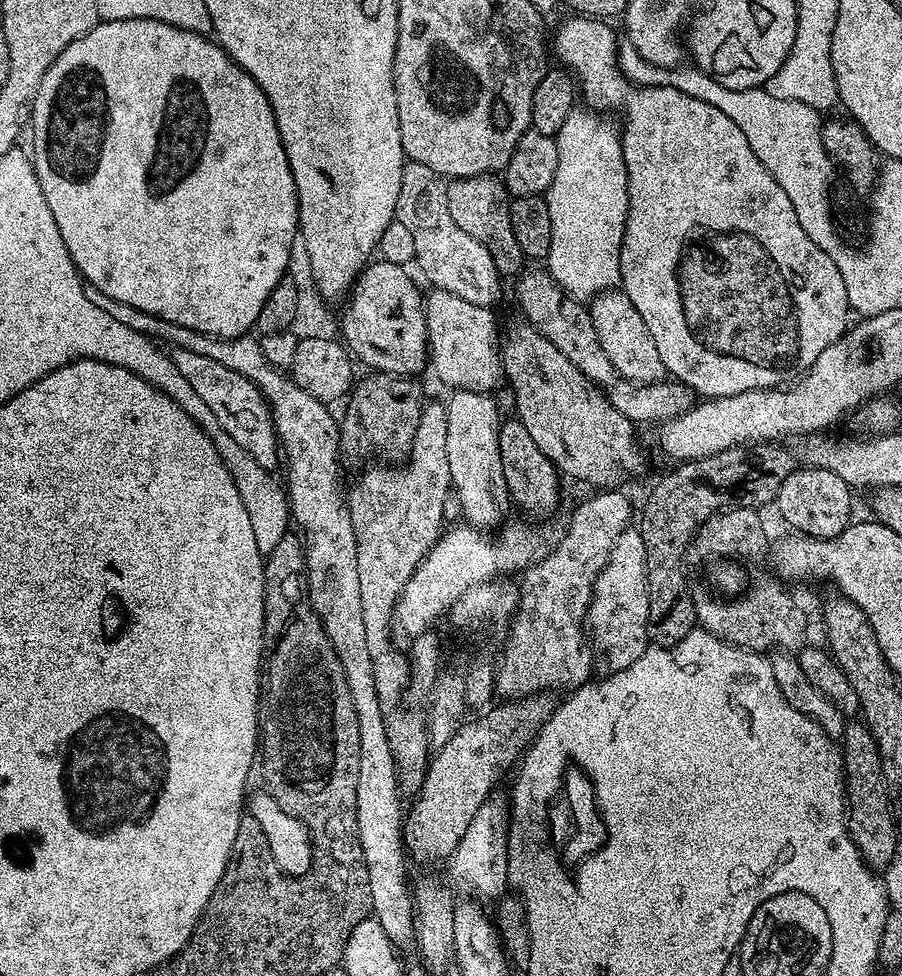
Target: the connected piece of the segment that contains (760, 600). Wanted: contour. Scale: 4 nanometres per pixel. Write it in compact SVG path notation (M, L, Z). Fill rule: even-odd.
M776 578L760 580L748 593L745 591L735 598L725 599L728 600L725 604L716 604L713 608L701 607L698 612L699 627L727 644L747 648L749 652L764 654L769 651L767 648L774 648L785 654L799 653L807 641L804 639L808 636L808 620L796 605L795 598L783 586Z

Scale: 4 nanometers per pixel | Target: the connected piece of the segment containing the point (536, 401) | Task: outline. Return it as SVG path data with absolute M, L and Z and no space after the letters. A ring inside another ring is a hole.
M517 319L517 324L512 324L502 332L502 347L500 358L504 365L504 380L512 387L512 400L516 403L515 419L519 420L522 426L526 426L526 434L534 438L538 450L546 454L546 458L565 477L573 476L576 480L585 480L588 484L597 484L595 487L600 490L612 490L623 476L632 476L644 460L640 457L640 448L632 437L634 424L631 420L619 413L611 405L607 395L592 381L580 373L558 350L558 346L548 344L544 348L532 348L532 336L537 335L536 327L527 320ZM548 435L557 436L556 444L548 444Z

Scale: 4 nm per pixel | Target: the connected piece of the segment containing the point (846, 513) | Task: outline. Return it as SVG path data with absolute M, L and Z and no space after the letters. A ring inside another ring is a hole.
M800 466L792 471L786 482L782 482L782 490L775 501L781 503L784 510L790 509L792 504L796 505L797 512L790 513L788 518L794 522L797 533L818 540L833 540L848 529L853 519L852 494L853 489L830 470Z

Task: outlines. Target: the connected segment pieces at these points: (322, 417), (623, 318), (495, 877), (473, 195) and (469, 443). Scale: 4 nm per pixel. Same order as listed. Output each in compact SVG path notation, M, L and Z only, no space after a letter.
M122 303L118 306L118 315L124 326L149 336L152 339L172 344L175 349L191 350L194 354L202 354L203 357L210 357L220 361L230 370L238 371L250 381L254 381L256 388L263 394L267 401L269 412L272 416L272 427L276 432L277 443L280 447L282 460L286 462L286 478L284 484L286 495L289 501L289 513L293 523L303 529L300 530L300 537L304 549L304 572L306 573L306 591L312 608L318 614L322 626L328 635L328 641L336 652L338 662L344 667L346 682L349 684L349 692L354 702L356 721L358 722L358 734L360 735L360 765L358 766L358 838L362 842L362 854L366 862L366 870L370 878L370 901L371 911L375 919L379 920L382 930L386 930L388 939L393 945L411 945L414 940L412 929L413 919L413 893L408 886L408 880L404 877L404 856L406 860L406 849L402 841L402 808L400 812L400 796L396 793L396 780L398 784L398 772L396 764L392 759L392 750L387 742L385 729L385 713L381 708L376 690L378 687L377 675L372 670L372 660L366 648L366 629L362 622L361 595L359 594L356 536L352 528L351 514L347 510L347 503L338 494L338 458L340 459L340 433L339 423L332 416L323 401L307 394L301 387L286 375L283 371L273 367L264 356L261 341L252 334L236 336L234 339L218 339L204 335L201 332L190 330L188 327L178 326L177 323L166 322L165 319L158 319L154 315L146 314L144 311L135 310L132 306Z
M624 291L600 292L592 297L587 309L594 322L594 334L598 334L602 351L605 352L606 358L610 358L610 366L614 366L619 379L631 380L636 385L657 384L665 379L662 358L658 358L654 338L650 338L650 330L646 330L642 314L634 310L634 302L630 302Z
M493 795L485 800L480 809L474 814L474 822L466 826L466 834L462 842L457 846L454 855L451 857L452 876L456 880L461 880L464 884L469 884L475 895L488 896L491 892L505 891L509 883L508 878L508 812L506 811L506 800Z
M499 175L462 176L447 181L446 206L450 210L450 218L454 218L454 222L458 222L474 242L482 242L482 246L486 246L496 271L504 278L515 277L526 263L525 254L511 229L509 205L508 189Z
M457 389L450 395L445 408L446 453L451 487L459 500L465 523L480 531L489 531L503 523L506 506L510 504L505 471L502 470L498 408L489 393Z

